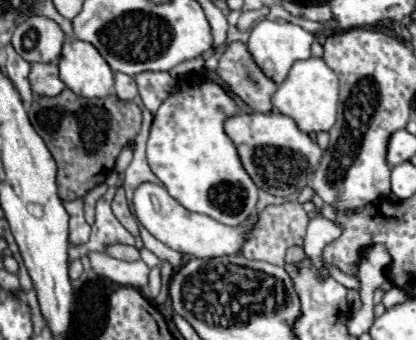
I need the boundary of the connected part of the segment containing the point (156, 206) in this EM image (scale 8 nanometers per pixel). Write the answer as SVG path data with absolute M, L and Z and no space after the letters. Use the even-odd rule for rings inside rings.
M140 183L134 191L134 199L132 199L134 211L138 221L164 245L176 249L182 255L192 255L192 257L220 257L220 255L234 255L240 247L242 241L246 239L246 235L250 233L254 219L248 219L246 223L238 225L238 227L228 227L222 225L218 221L214 221L212 217L200 215L200 213L192 213L188 209L184 209L174 197L170 197L170 193L162 187L162 185L154 185L154 183Z

